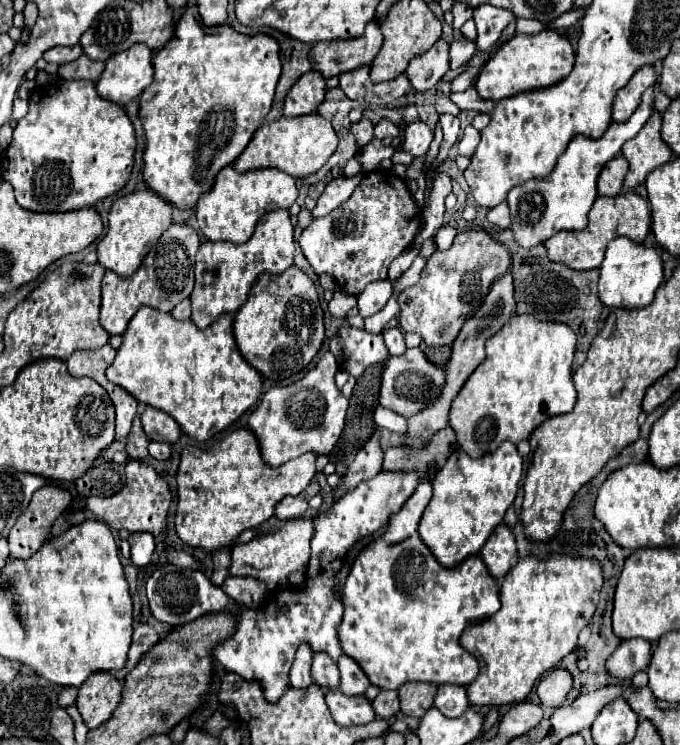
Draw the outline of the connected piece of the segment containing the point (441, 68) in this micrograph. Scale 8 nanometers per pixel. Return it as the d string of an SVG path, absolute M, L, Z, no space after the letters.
M437 40L431 50L413 58L407 66L407 76L417 92L425 92L433 88L449 70L449 44L445 40Z

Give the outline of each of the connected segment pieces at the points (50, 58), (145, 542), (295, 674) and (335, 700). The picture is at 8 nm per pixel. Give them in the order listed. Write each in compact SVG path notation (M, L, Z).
M75 44L75 46L55 46L55 48L51 48L51 50L47 50L47 54L43 54L43 58L47 60L47 62L55 62L55 64L67 64L67 62L73 62L75 58L79 58L83 54L83 50L81 50L81 46L79 44Z
M131 532L129 544L131 544L131 562L137 568L145 568L151 562L151 556L155 550L153 536L145 534L145 532Z
M299 646L297 654L295 654L295 662L291 666L291 686L293 688L307 688L313 680L311 680L311 674L309 674L309 668L311 668L311 646Z
M327 690L325 698L339 726L357 726L375 720L373 706L365 696L345 696L341 690Z

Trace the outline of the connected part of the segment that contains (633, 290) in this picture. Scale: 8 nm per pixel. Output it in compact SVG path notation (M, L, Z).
M615 238L607 246L605 260L599 268L599 298L605 306L643 308L653 302L653 294L663 282L663 260L653 246L631 242L629 238Z

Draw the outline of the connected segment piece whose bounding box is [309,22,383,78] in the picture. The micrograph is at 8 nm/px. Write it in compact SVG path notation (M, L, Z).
M369 22L363 36L347 42L319 42L311 46L309 62L325 78L339 76L347 70L371 64L383 44L377 22Z

